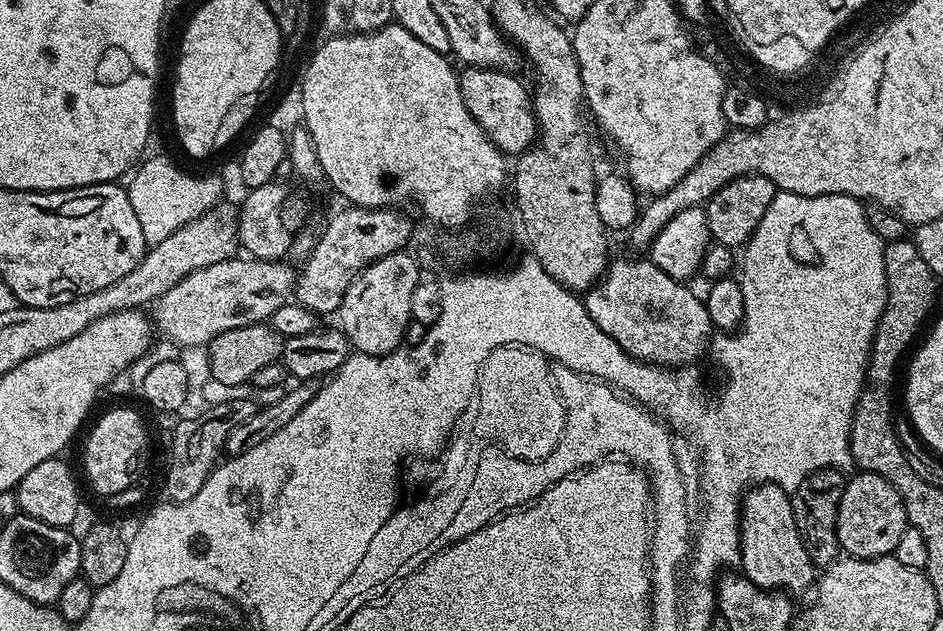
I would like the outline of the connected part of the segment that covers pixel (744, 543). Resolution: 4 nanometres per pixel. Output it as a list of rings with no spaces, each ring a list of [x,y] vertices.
[[[757,484],[749,488],[743,495],[743,503],[740,506],[739,567],[742,569],[742,575],[750,582],[754,582],[754,586],[769,590],[787,590],[789,593],[800,592],[803,588],[811,589],[817,579],[817,565],[813,564],[810,554],[802,542],[798,522],[794,518],[792,497],[778,486]]]

